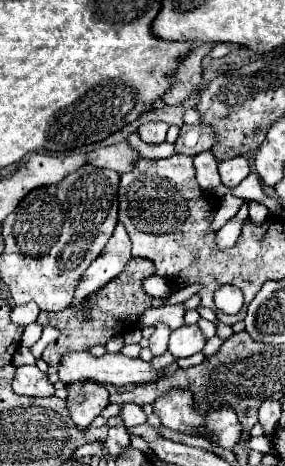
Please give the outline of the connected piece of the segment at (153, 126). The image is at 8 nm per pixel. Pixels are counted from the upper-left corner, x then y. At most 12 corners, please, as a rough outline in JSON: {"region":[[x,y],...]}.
{"region":[[150,121],[140,125],[138,133],[144,143],[162,143],[166,123]]}

